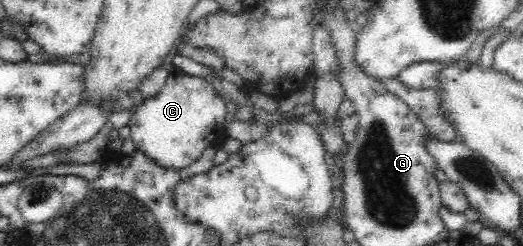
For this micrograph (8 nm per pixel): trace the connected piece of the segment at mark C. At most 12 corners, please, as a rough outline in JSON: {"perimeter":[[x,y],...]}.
{"perimeter":[[174,67],[131,109],[137,150],[192,165],[225,137],[226,106],[204,77]]}

